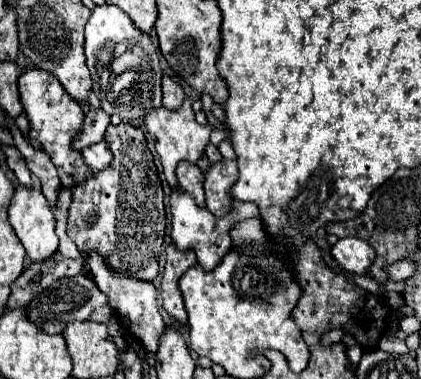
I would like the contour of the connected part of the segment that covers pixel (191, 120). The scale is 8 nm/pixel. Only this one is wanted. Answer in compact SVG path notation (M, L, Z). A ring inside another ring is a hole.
M185 98L183 106L179 110L167 110L167 108L159 108L151 114L145 116L145 126L149 130L149 134L155 138L155 150L161 158L161 164L163 166L163 173L169 186L171 188L179 188L177 186L177 180L175 180L175 168L181 160L187 160L189 164L197 164L199 158L205 156L205 148L209 144L209 134L211 134L211 126L201 126L197 124L195 120L195 112L191 108L191 102Z

